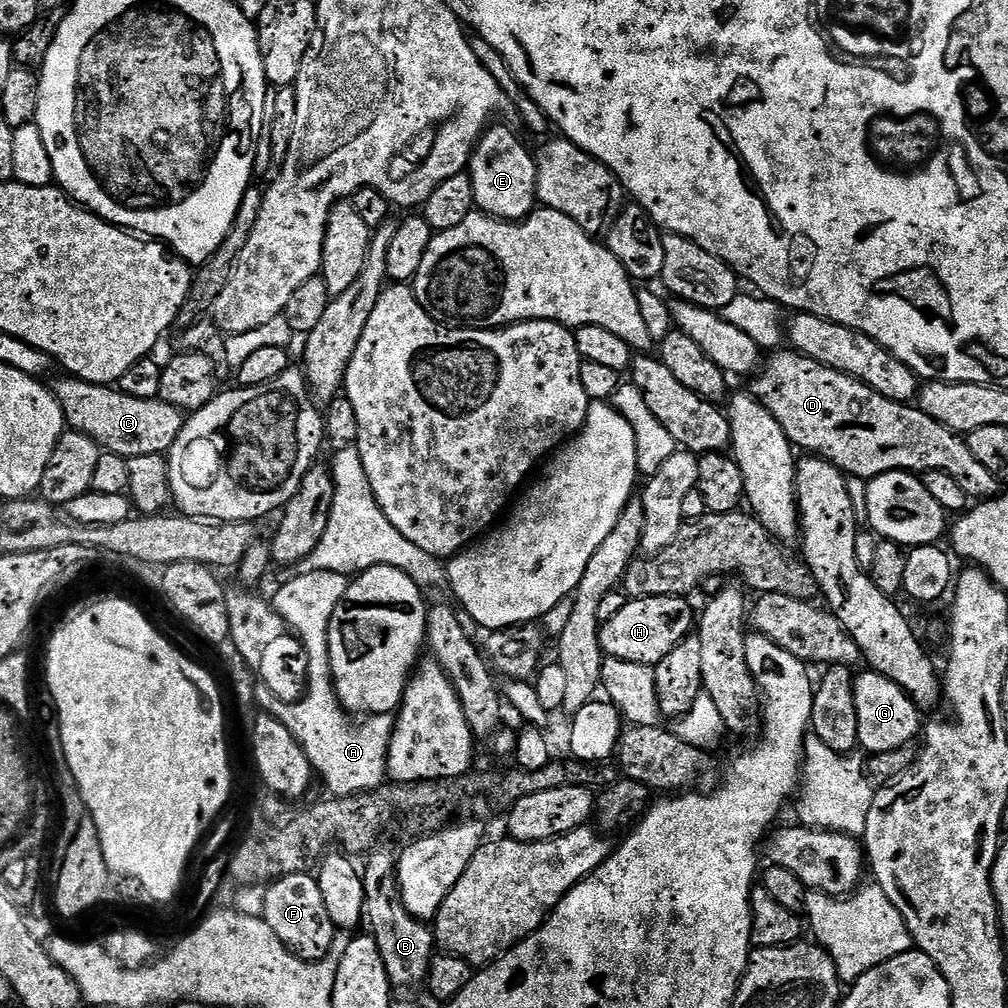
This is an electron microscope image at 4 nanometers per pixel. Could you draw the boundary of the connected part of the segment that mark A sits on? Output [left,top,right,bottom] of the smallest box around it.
[270,571,392,797]

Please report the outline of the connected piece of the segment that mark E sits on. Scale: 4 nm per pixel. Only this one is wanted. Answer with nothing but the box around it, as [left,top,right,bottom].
[470,128,538,220]

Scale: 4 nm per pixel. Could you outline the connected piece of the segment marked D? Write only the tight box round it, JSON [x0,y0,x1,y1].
[750,351,1001,502]

